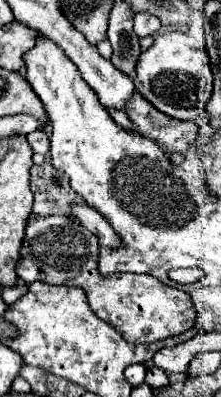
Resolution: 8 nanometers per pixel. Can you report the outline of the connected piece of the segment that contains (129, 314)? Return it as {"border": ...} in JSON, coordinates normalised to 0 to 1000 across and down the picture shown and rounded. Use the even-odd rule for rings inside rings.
{"border":[[[145,542],[118,567],[118,597],[100,607],[72,693],[90,708],[127,718],[154,708],[208,708],[235,718],[371,723],[380,733],[398,733],[398,763],[425,778],[425,788],[443,788],[452,804],[498,809],[498,819],[552,834],[552,844],[597,864],[606,859],[661,864],[661,859],[787,849],[878,819],[887,778],[851,738],[733,718],[706,698],[679,693],[543,688],[462,703],[434,683],[443,627],[452,617],[434,592],[380,577],[353,557],[271,542],[226,542],[226,547]],[[335,577],[362,577],[362,587],[335,587]]]}

